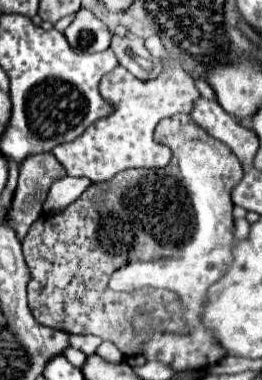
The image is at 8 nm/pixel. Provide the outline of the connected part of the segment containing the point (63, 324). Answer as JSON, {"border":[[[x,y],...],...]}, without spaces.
{"border":[[[175,114],[173,118],[165,118],[155,128],[155,140],[171,148],[171,138],[195,138],[183,140],[171,164],[161,170],[125,170],[107,182],[93,182],[81,198],[77,198],[67,210],[59,214],[43,214],[29,228],[23,238],[23,254],[31,272],[31,280],[27,286],[29,308],[35,320],[53,330],[63,330],[69,334],[95,334],[103,340],[113,342],[125,356],[139,354],[141,346],[147,342],[149,334],[133,332],[133,316],[137,310],[147,312],[153,318],[151,332],[177,332],[189,334],[189,326],[185,324],[183,312],[167,312],[167,300],[149,300],[145,296],[129,296],[113,292],[107,282],[113,270],[129,264],[129,262],[149,262],[159,258],[177,256],[183,246],[193,242],[193,246],[233,246],[235,242],[233,229],[234,204],[231,202],[231,190],[243,178],[243,166],[237,156],[225,144],[201,130],[191,122],[187,114]]]}

